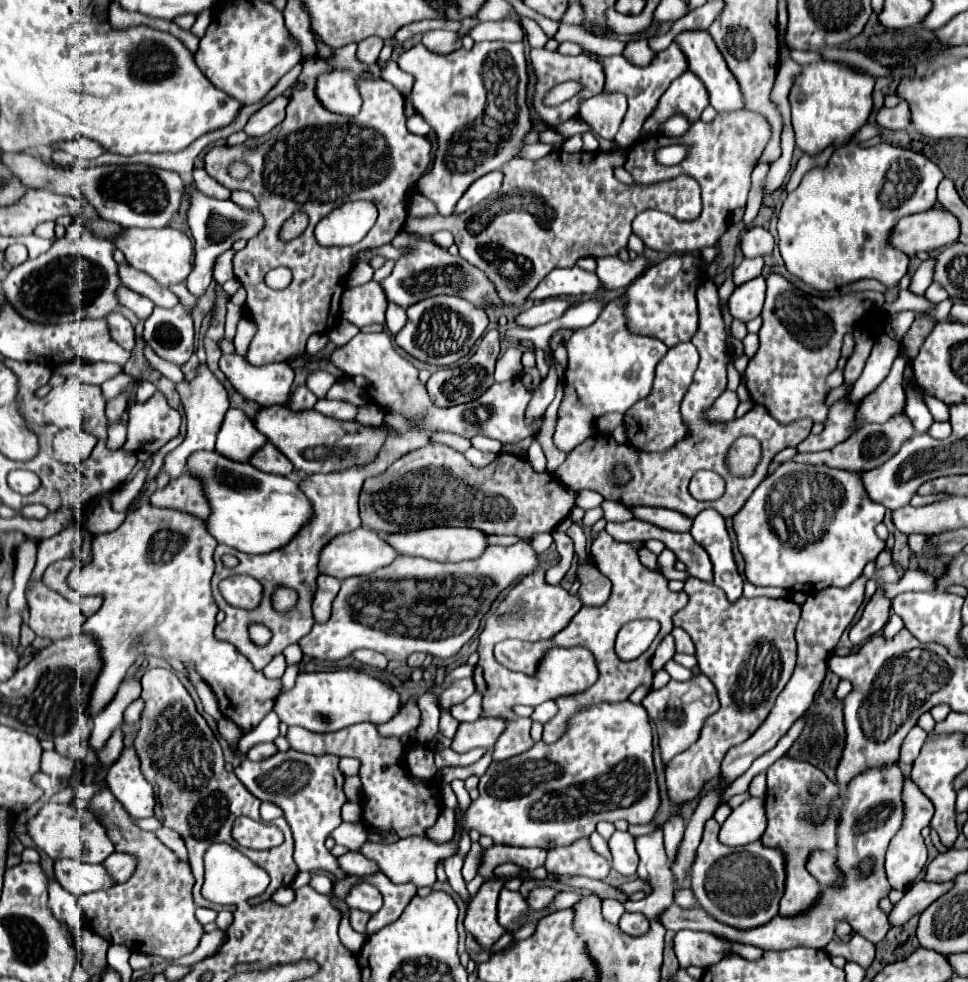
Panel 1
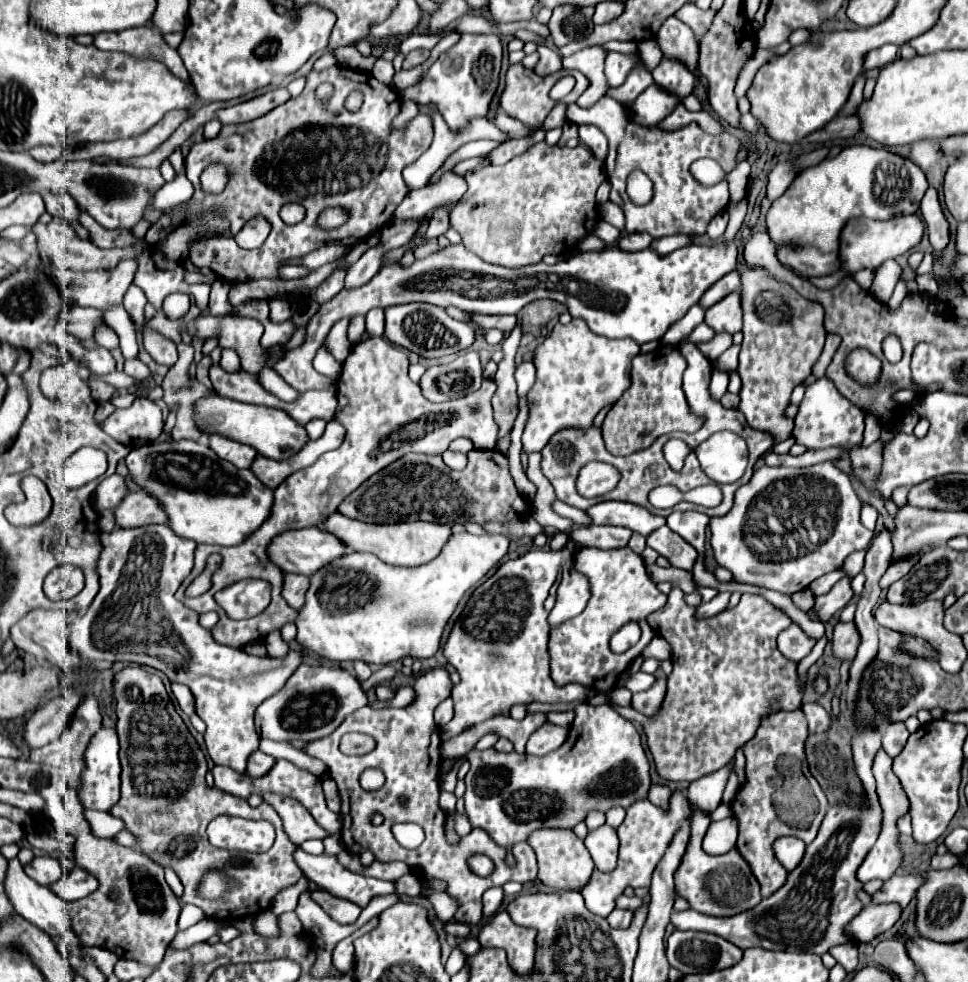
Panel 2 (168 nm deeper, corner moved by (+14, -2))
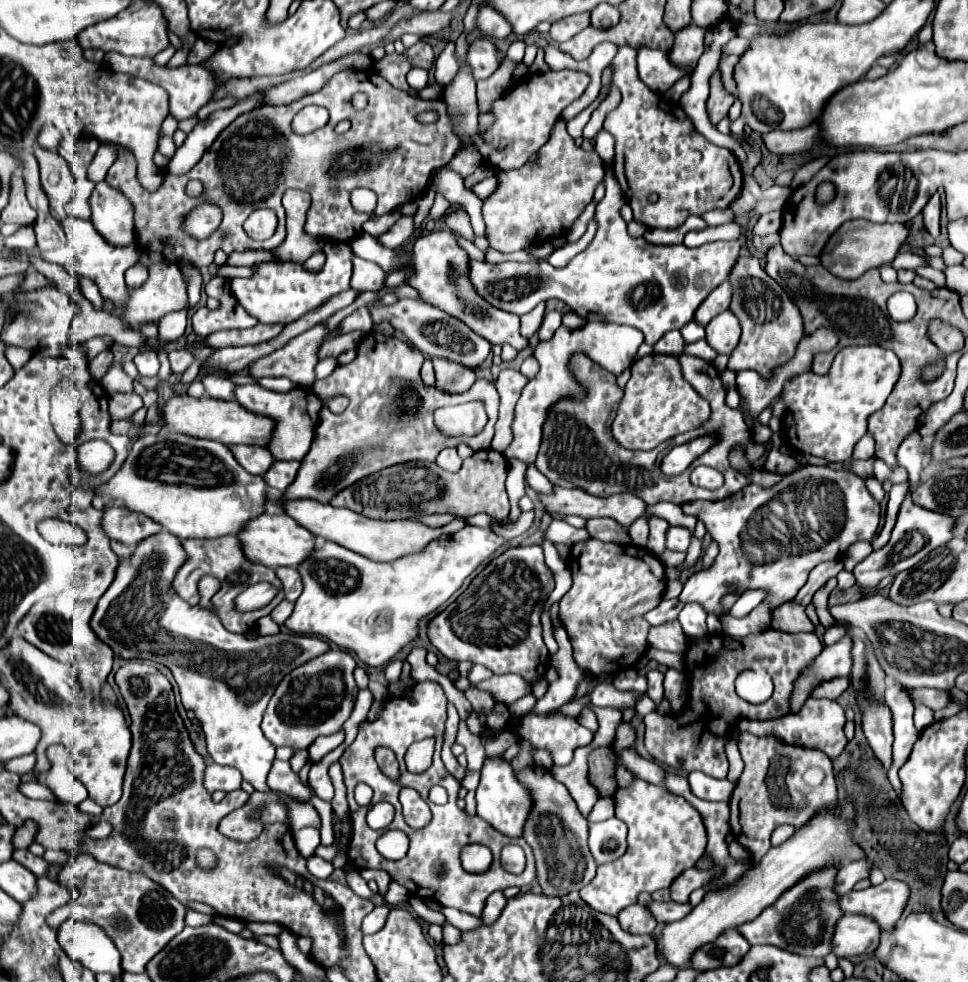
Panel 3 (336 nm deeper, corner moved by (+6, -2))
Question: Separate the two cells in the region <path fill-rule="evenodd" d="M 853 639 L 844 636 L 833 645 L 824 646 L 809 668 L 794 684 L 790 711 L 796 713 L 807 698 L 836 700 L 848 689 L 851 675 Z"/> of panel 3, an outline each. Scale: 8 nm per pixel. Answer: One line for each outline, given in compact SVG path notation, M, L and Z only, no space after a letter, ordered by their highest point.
M844 636L833 645L824 646L821 654L813 660L809 668L802 671L801 677L794 684L793 696L790 700L790 711L796 713L810 696L810 691L821 680L851 675L853 639Z
M837 677L829 680L821 680L810 691L810 697L836 700L848 689L848 677Z

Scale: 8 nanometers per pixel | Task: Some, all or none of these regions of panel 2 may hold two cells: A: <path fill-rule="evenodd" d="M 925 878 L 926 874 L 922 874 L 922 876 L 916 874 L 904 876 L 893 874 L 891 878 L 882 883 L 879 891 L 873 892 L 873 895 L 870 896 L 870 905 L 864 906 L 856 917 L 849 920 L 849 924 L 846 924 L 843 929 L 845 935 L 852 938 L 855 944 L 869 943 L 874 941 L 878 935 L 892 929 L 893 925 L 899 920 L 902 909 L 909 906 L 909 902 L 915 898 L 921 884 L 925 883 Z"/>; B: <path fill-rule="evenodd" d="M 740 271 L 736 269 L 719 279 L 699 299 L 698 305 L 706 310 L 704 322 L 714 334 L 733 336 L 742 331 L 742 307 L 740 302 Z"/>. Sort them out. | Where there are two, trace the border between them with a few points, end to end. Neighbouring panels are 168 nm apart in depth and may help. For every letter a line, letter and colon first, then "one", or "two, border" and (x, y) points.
A: two, border (870, 904), (889, 902), (896, 904), (901, 910)
B: two, border (737, 291), (734, 290), (727, 294), (706, 310)

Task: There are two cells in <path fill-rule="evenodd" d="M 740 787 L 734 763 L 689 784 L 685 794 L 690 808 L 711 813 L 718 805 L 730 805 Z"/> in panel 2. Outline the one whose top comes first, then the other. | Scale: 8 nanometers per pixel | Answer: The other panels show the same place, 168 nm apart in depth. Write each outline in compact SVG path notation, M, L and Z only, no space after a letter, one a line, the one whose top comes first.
M731 763L730 775L727 778L725 790L722 795L722 803L725 805L730 805L739 787L740 781L738 779L738 775L736 775L735 765L734 763Z
M728 764L705 778L690 782L685 794L692 811L699 809L711 813L721 804L730 770L731 764Z

